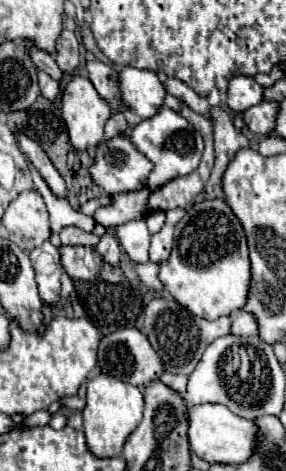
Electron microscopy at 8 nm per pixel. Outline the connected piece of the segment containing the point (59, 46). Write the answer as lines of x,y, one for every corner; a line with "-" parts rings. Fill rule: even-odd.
62,29
58,41
56,41
56,53
54,53
54,59
58,57
58,67
64,71
64,73
74,73
78,63
80,63
80,53
78,53
78,39
72,31
68,29

